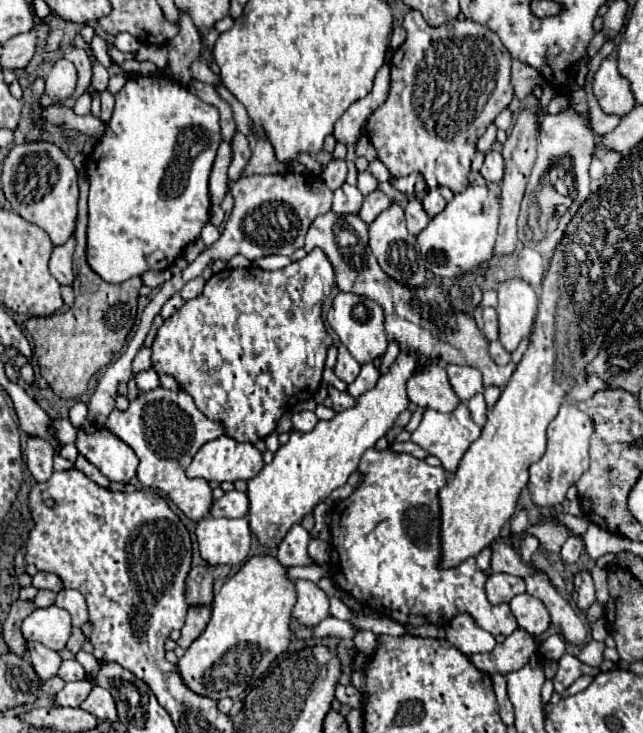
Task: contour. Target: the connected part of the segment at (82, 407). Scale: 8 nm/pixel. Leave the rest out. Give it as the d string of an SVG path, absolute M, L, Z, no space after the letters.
M77 402L77 404L69 410L69 420L71 420L75 426L81 426L81 424L87 420L87 404Z

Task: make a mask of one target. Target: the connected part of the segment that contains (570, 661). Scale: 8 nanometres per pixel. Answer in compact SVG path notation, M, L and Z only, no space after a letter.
M561 656L559 660L559 684L555 684L555 692L565 692L579 676L597 676L599 668L593 668L589 664L583 664L579 658L575 656Z

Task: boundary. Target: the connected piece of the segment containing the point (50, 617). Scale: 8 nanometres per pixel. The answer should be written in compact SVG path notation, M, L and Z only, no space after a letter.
M59 606L49 608L35 608L23 620L23 636L33 642L41 642L51 650L65 648L69 640L69 612Z

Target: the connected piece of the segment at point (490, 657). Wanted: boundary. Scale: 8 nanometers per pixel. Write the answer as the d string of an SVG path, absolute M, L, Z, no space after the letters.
M517 628L511 636L505 638L505 642L497 644L493 652L474 654L470 659L476 668L481 664L481 670L489 675L509 674L513 670L523 668L527 660L535 654L535 650L537 650L535 636L531 636L523 628Z

